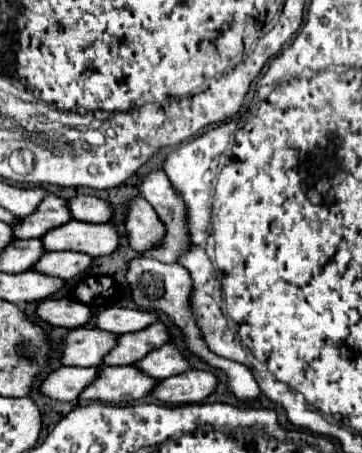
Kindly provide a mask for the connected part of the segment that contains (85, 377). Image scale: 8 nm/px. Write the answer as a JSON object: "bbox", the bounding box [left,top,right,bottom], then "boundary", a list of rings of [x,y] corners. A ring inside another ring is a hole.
{"bbox":[39,368,97,402],"boundary":[[[57,368],[45,376],[39,386],[39,392],[51,400],[59,402],[73,402],[81,394],[81,390],[91,384],[97,376],[95,368]]]}

